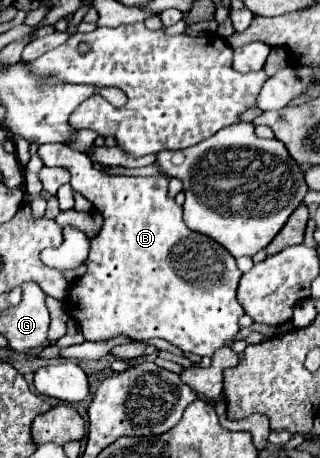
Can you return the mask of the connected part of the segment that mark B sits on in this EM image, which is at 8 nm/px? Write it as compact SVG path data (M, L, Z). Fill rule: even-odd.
M61 143L39 145L37 153L47 167L69 169L71 187L89 199L105 219L101 231L89 239L85 275L71 283L69 299L65 299L69 317L77 321L87 341L111 339L117 335L127 335L135 341L161 337L185 353L211 357L227 341L235 339L239 317L243 315L243 307L235 299L241 271L225 247L207 235L191 231L183 223L181 207L167 197L169 181L165 177L109 177L91 165L87 153Z

